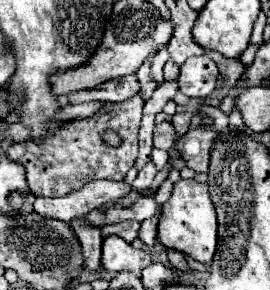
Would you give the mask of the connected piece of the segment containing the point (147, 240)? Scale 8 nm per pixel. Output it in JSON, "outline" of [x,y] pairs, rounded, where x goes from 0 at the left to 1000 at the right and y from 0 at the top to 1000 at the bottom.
{"outline":[[[563,745],[563,752],[548,752],[548,759],[526,766],[526,786],[519,786],[519,800],[511,800],[511,821],[519,821],[533,841],[563,848],[563,841],[578,834],[578,793],[585,793],[585,745]]]}

